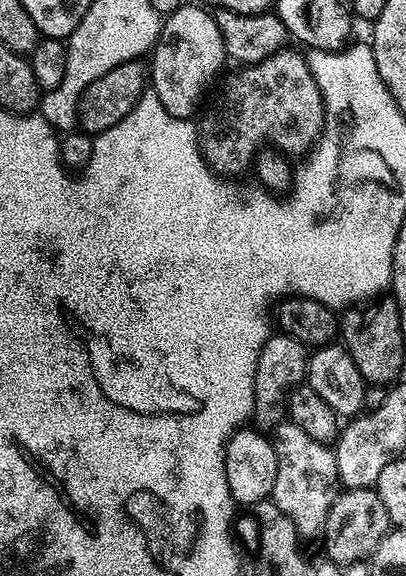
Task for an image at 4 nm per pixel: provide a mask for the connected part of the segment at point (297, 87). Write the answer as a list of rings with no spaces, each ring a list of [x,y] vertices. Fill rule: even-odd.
[[[284,50],[273,54],[269,58],[265,58],[256,64],[249,64],[238,69],[239,73],[228,82],[223,88],[223,97],[219,100],[219,105],[208,114],[203,120],[203,125],[198,125],[197,131],[199,134],[199,148],[203,151],[203,160],[206,161],[207,167],[214,170],[219,174],[235,174],[231,172],[239,172],[243,167],[250,165],[254,161],[255,153],[259,148],[268,142],[273,148],[277,149],[280,153],[291,154],[291,152],[306,153],[308,149],[314,145],[315,141],[319,138],[321,131],[325,126],[325,113],[323,110],[323,99],[321,98],[321,90],[317,86],[317,82],[313,78],[313,74],[307,65],[306,55],[301,51],[291,52],[292,50]]]

